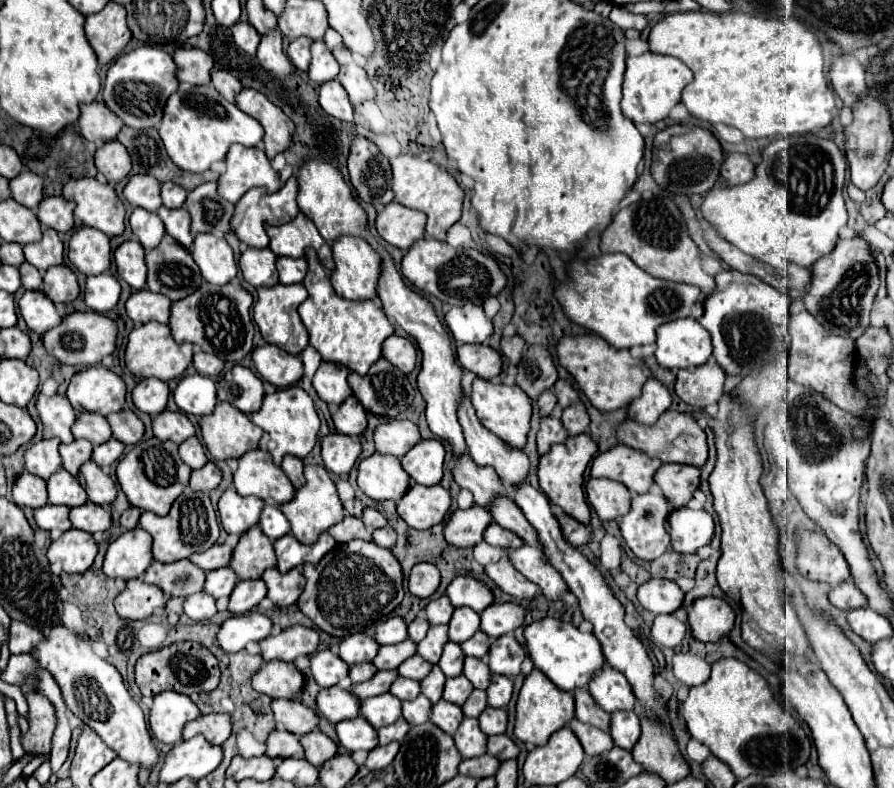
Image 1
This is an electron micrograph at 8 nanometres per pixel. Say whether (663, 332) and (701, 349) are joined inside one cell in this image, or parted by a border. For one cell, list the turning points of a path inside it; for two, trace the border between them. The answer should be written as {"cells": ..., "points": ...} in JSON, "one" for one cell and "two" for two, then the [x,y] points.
{"cells":"one","points":[[692,350]]}

